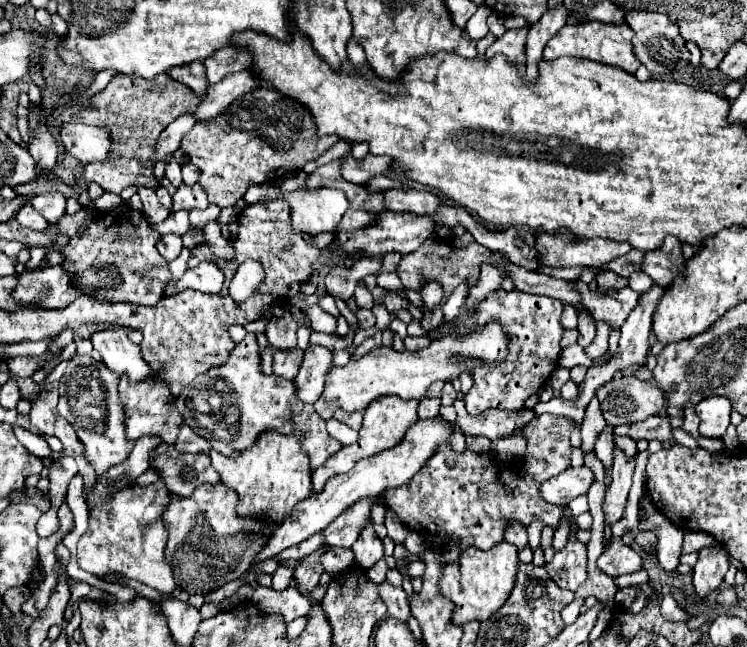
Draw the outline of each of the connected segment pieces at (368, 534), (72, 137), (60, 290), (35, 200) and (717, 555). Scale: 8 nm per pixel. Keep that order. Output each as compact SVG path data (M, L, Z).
M368 526L368 530L364 530L364 534L360 534L360 538L354 542L352 550L356 554L356 566L362 570L372 568L380 558L384 558L382 542L374 534L374 526Z
M68 122L64 124L60 138L66 152L74 156L80 164L106 162L108 154L112 152L112 136L106 128Z
M48 266L38 272L22 272L16 296L20 302L40 302L40 306L52 310L68 306L80 292L74 288L74 274L62 270L62 266Z
M46 192L32 196L30 204L40 214L44 214L44 218L48 218L50 224L56 224L62 218L62 214L66 214L66 198L60 192Z
M706 546L698 552L698 562L694 566L694 588L700 598L716 592L728 572L728 552L722 546Z

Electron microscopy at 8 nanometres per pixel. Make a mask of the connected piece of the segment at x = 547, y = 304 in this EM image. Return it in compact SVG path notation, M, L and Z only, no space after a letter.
M502 288L490 292L472 312L472 316L466 316L454 324L452 336L462 338L476 330L480 324L488 324L490 320L500 322L504 328L504 334L508 336L508 356L500 362L480 362L476 358L464 358L460 356L460 362L464 362L466 370L474 378L474 386L464 396L464 404L468 414L478 416L488 408L500 408L500 410L522 410L528 396L536 394L542 384L548 382L550 374L554 372L554 362L558 362L560 354L560 316L562 316L562 302L538 296L538 294L526 294L520 290L506 292Z

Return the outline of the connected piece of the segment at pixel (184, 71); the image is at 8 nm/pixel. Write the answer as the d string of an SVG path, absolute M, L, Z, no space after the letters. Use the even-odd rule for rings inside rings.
M190 62L190 64L184 64L184 66L174 66L174 68L166 70L166 74L176 82L186 84L198 96L204 96L208 82L206 82L206 76L204 76L204 64L202 62Z

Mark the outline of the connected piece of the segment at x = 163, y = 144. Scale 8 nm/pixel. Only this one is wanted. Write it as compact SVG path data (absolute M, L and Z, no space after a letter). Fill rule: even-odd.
M186 114L184 118L176 118L176 122L168 124L162 130L162 134L160 134L158 142L156 142L156 152L154 152L154 156L150 160L152 162L162 162L168 156L172 156L180 148L182 136L188 134L188 130L192 130L194 124L196 124L196 118L192 118L190 114Z

